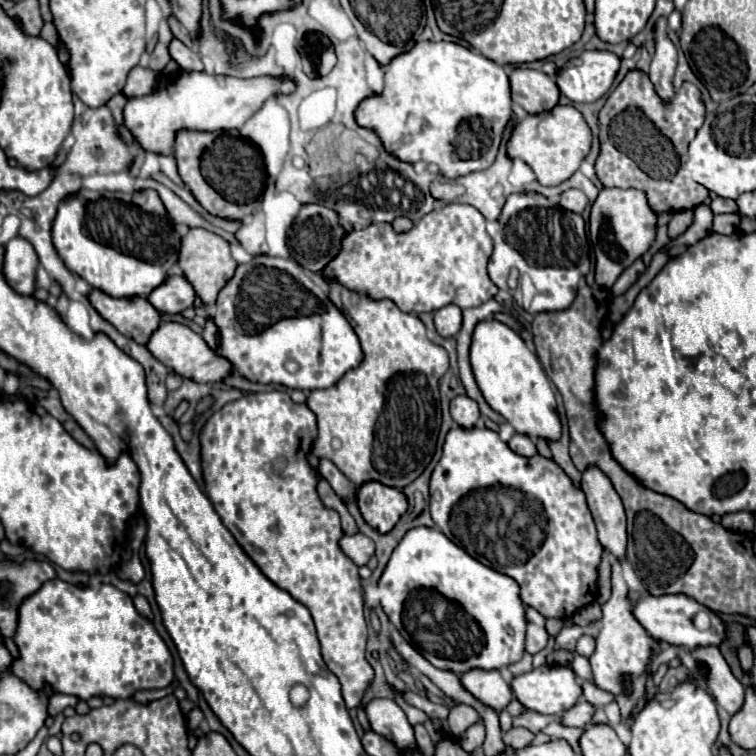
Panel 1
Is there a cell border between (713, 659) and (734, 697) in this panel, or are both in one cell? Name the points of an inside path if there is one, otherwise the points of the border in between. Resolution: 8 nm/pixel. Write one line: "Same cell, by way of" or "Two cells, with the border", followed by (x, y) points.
Same cell, by way of (720, 679)

